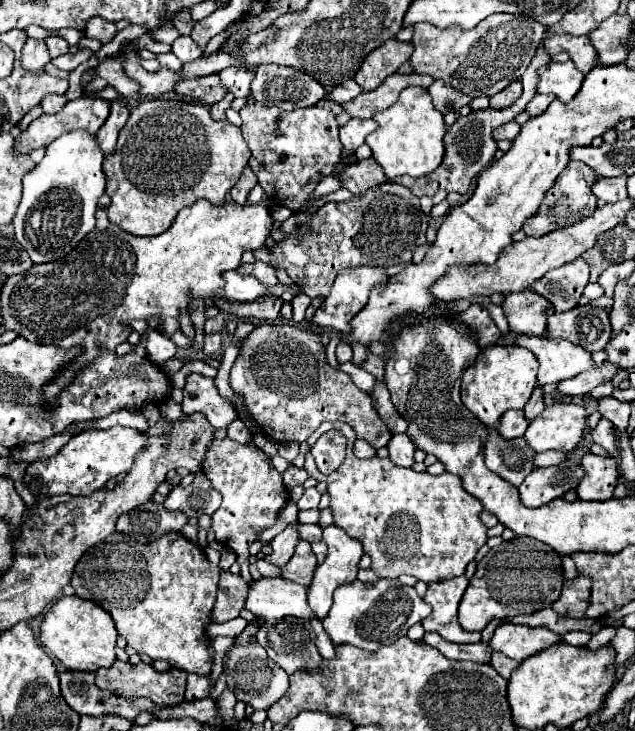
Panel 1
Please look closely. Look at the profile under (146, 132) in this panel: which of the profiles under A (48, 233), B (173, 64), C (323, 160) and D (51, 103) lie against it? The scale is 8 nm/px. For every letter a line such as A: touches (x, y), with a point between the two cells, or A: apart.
A: touches (104, 175)
B: apart
C: touches (247, 144)
D: apart

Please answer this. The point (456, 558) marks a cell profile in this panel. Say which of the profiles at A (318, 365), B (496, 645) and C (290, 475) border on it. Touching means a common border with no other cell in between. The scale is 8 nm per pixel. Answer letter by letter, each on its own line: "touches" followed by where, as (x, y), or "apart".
A: touches (334, 420)
B: apart
C: touches (306, 471)

